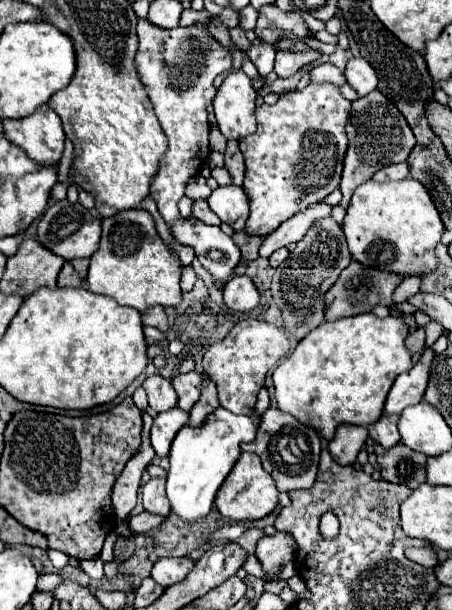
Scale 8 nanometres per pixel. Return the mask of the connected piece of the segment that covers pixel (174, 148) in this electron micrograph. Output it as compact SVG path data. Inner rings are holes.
M145 18L137 24L139 50L135 56L135 68L145 86L149 100L153 104L155 116L167 136L167 152L159 160L159 170L151 182L151 196L167 224L179 216L177 202L185 196L187 180L197 176L209 156L209 122L205 106L213 102L215 88L213 80L225 70L231 70L231 52L221 46L205 24L195 24L191 28L153 28Z

